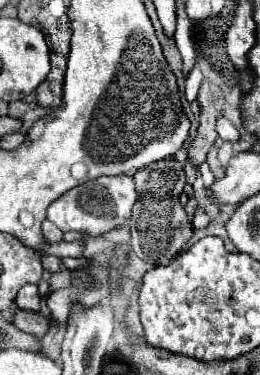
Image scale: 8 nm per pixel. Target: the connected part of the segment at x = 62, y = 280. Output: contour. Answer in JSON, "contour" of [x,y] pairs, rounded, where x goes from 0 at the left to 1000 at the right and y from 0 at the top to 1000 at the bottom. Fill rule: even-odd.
{"contour":[[[269,720],[200,731],[200,747],[192,747],[192,779],[215,779],[215,773],[238,773],[238,768],[277,763],[277,752],[269,752],[269,731],[277,731]]]}

